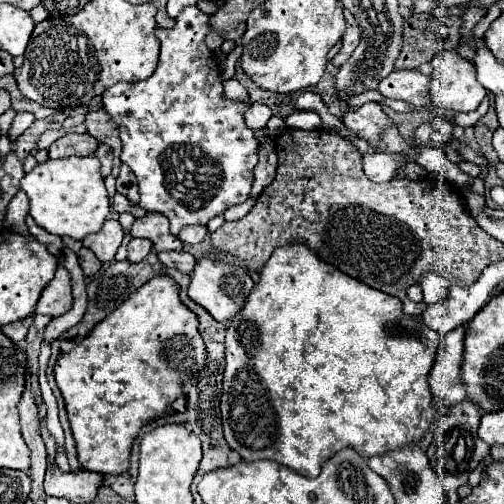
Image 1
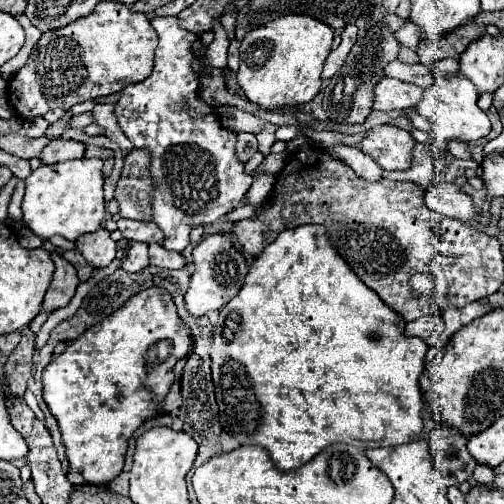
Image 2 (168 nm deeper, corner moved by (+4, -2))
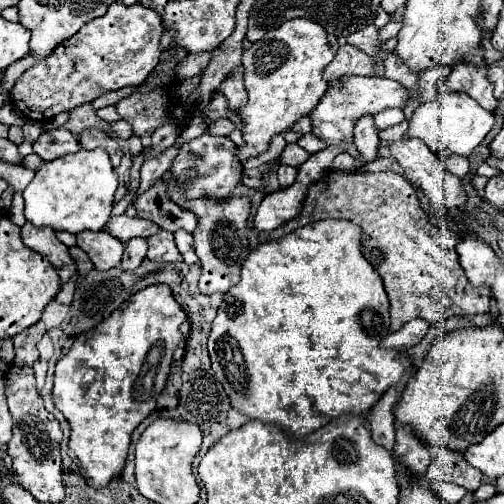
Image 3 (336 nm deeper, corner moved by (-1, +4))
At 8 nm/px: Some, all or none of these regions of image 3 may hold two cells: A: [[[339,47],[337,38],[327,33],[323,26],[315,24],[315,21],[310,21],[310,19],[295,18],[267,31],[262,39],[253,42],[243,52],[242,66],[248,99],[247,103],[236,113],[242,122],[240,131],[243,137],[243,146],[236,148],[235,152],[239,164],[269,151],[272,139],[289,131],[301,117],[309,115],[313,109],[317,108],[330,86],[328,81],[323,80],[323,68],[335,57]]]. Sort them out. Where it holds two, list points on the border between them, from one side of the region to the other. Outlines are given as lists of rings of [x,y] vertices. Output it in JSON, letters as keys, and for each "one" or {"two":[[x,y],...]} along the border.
{"A":"one"}

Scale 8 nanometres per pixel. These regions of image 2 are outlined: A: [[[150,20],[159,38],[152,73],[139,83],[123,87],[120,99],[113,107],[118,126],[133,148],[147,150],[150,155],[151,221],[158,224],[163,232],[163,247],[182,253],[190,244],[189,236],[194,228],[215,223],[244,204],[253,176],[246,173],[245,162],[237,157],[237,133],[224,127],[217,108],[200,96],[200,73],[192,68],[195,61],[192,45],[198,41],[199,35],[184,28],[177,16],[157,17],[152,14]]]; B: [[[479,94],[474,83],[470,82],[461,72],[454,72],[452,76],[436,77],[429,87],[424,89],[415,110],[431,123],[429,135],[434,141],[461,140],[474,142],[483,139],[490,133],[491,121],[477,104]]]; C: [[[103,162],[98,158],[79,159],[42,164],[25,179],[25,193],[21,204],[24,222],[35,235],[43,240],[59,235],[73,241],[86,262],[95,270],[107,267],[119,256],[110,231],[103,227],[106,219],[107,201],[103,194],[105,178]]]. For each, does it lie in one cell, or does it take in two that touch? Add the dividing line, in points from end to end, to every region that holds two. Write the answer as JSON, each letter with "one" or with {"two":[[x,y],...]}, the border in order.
{"A":"one","B":"one","C":{"two":[[102,226],[92,232],[81,234],[74,241]]}}

